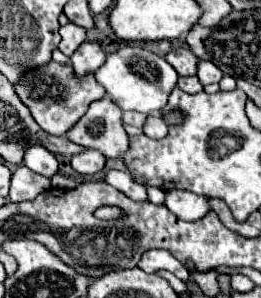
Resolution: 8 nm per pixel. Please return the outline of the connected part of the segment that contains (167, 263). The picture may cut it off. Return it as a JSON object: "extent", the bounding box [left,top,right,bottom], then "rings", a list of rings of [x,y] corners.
{"extent":[138,250,190,282],"rings":[[[166,250],[146,252],[146,256],[142,256],[142,260],[138,262],[138,268],[148,272],[148,274],[154,274],[158,270],[168,270],[168,272],[176,274],[184,282],[190,280],[190,272],[174,256],[170,256],[170,252],[166,252]]]}

